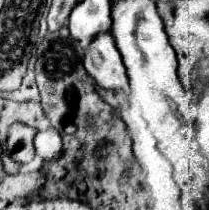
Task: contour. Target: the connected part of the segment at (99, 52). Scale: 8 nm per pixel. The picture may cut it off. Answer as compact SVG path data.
M111 34L97 36L85 52L85 70L89 78L103 90L127 90L129 78L123 58Z

